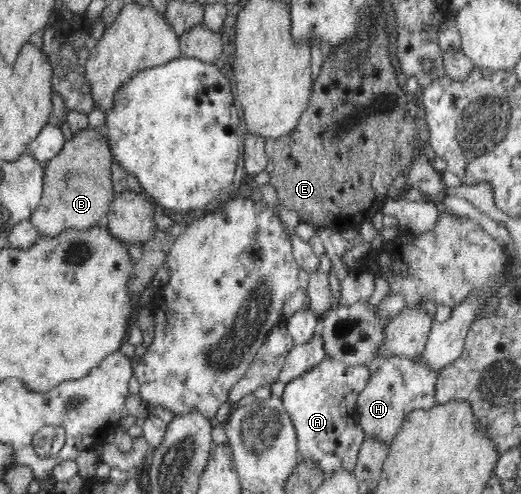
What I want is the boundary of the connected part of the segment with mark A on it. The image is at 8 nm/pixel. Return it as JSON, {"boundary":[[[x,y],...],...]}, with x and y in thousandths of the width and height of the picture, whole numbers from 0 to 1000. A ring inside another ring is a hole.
{"boundary":[[[626,721],[612,737],[547,777],[539,806],[572,883],[576,927],[614,943],[628,968],[655,947],[670,955],[681,947],[702,879],[689,862],[679,824],[689,794],[704,781],[706,763],[702,739],[664,739]]]}

